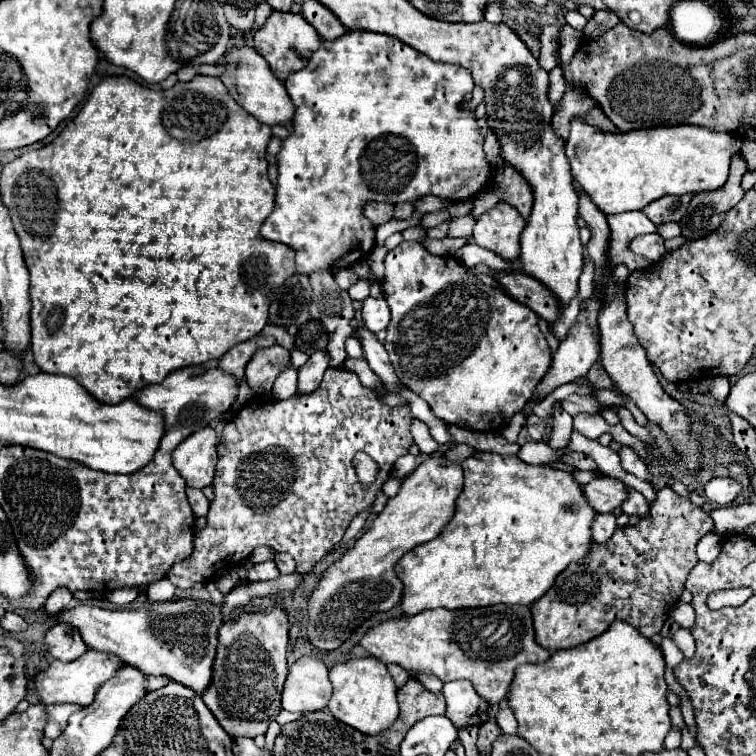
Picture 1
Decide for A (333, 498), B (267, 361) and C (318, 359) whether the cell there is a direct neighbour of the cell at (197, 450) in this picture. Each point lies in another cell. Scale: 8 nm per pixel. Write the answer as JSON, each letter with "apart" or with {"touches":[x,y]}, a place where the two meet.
{"A":{"touches":[216,464]},"B":"apart","C":"apart"}

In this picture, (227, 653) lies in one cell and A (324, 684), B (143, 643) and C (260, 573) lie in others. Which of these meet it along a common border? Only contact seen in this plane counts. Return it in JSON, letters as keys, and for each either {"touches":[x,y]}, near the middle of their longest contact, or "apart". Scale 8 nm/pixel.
{"A":{"touches":[282,688]},"B":{"touches":[214,660]},"C":"apart"}

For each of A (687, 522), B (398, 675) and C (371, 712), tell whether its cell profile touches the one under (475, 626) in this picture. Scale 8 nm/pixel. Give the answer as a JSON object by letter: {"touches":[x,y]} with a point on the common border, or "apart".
{"A":{"touches":[534,632]},"B":{"touches":[399,666]},"C":{"touches":[379,660]}}

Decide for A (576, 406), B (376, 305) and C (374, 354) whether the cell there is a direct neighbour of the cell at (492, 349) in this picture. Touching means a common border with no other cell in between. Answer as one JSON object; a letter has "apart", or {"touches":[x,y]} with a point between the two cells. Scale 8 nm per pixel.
{"A":"apart","B":{"touches":[389,310]},"C":{"touches":[392,364]}}

